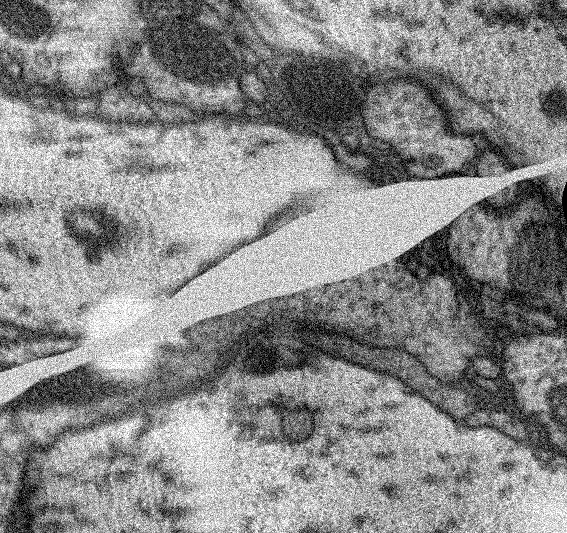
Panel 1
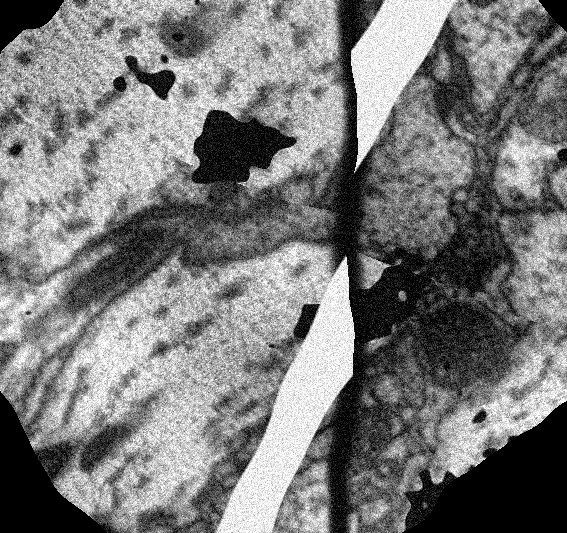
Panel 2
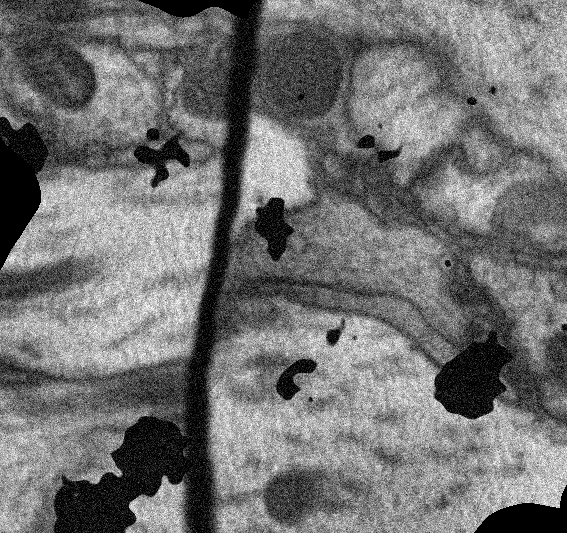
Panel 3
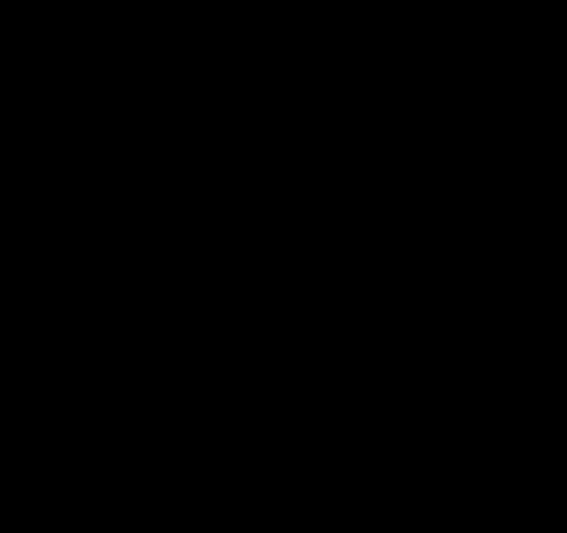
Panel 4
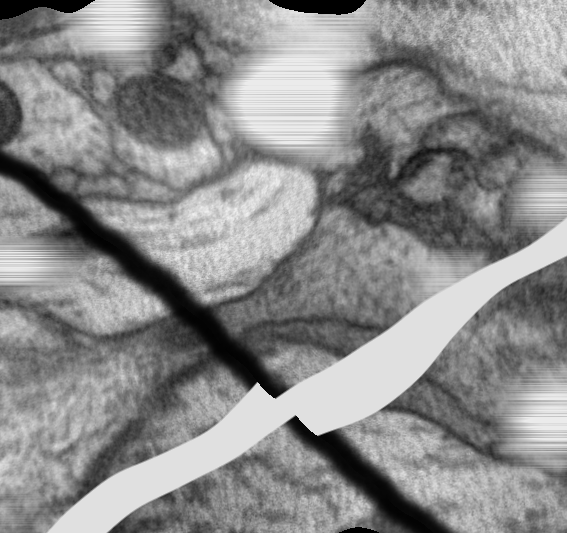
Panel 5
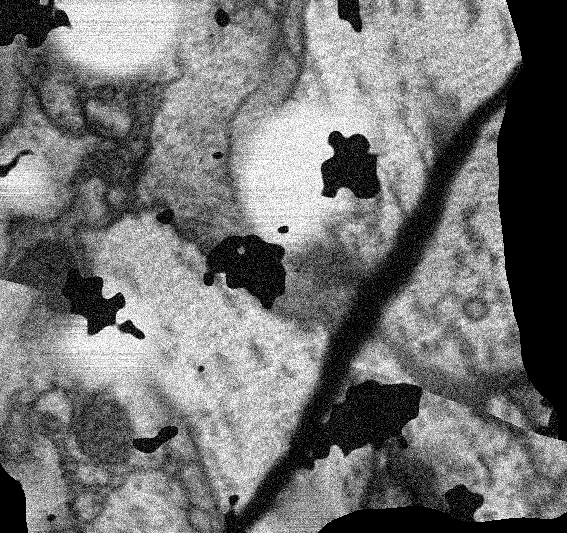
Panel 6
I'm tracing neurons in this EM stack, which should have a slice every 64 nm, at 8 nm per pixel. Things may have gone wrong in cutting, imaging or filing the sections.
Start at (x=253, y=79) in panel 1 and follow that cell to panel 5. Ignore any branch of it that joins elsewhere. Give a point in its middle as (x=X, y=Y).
(x=223, y=129)

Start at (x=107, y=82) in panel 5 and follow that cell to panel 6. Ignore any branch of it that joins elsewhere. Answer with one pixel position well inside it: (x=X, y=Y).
(x=87, y=474)

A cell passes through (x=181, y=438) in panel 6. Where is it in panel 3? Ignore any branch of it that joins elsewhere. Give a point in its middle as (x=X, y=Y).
(x=197, y=151)

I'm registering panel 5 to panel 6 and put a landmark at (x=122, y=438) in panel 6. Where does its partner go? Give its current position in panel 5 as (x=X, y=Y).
(x=149, y=129)

